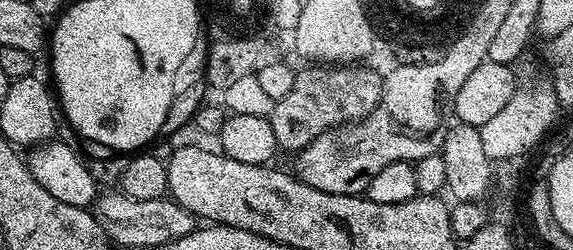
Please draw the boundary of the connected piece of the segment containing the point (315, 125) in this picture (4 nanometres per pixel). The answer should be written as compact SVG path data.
M305 66L293 78L291 90L276 101L269 115L271 130L275 130L278 149L296 154L306 148L319 134L340 124L365 119L381 100L383 76L366 66Z

